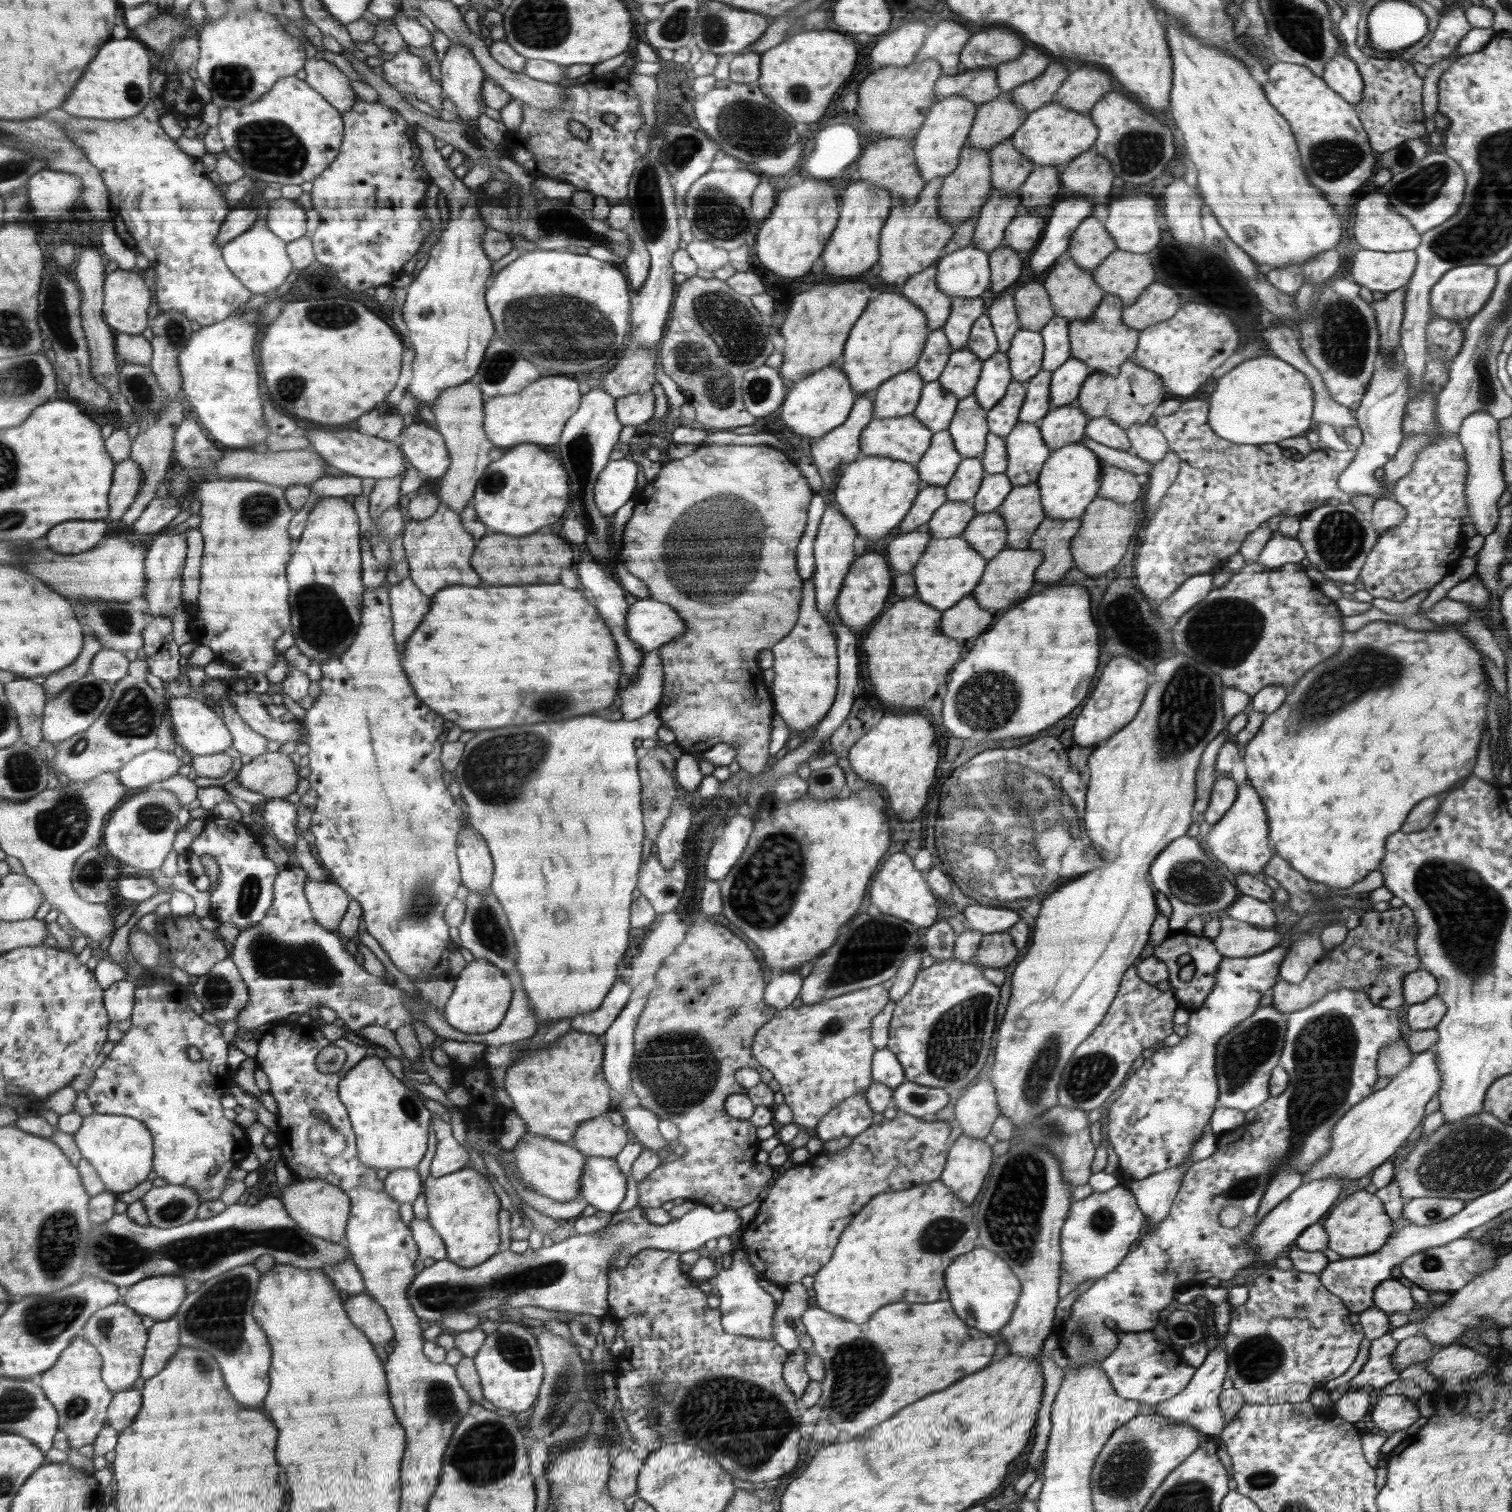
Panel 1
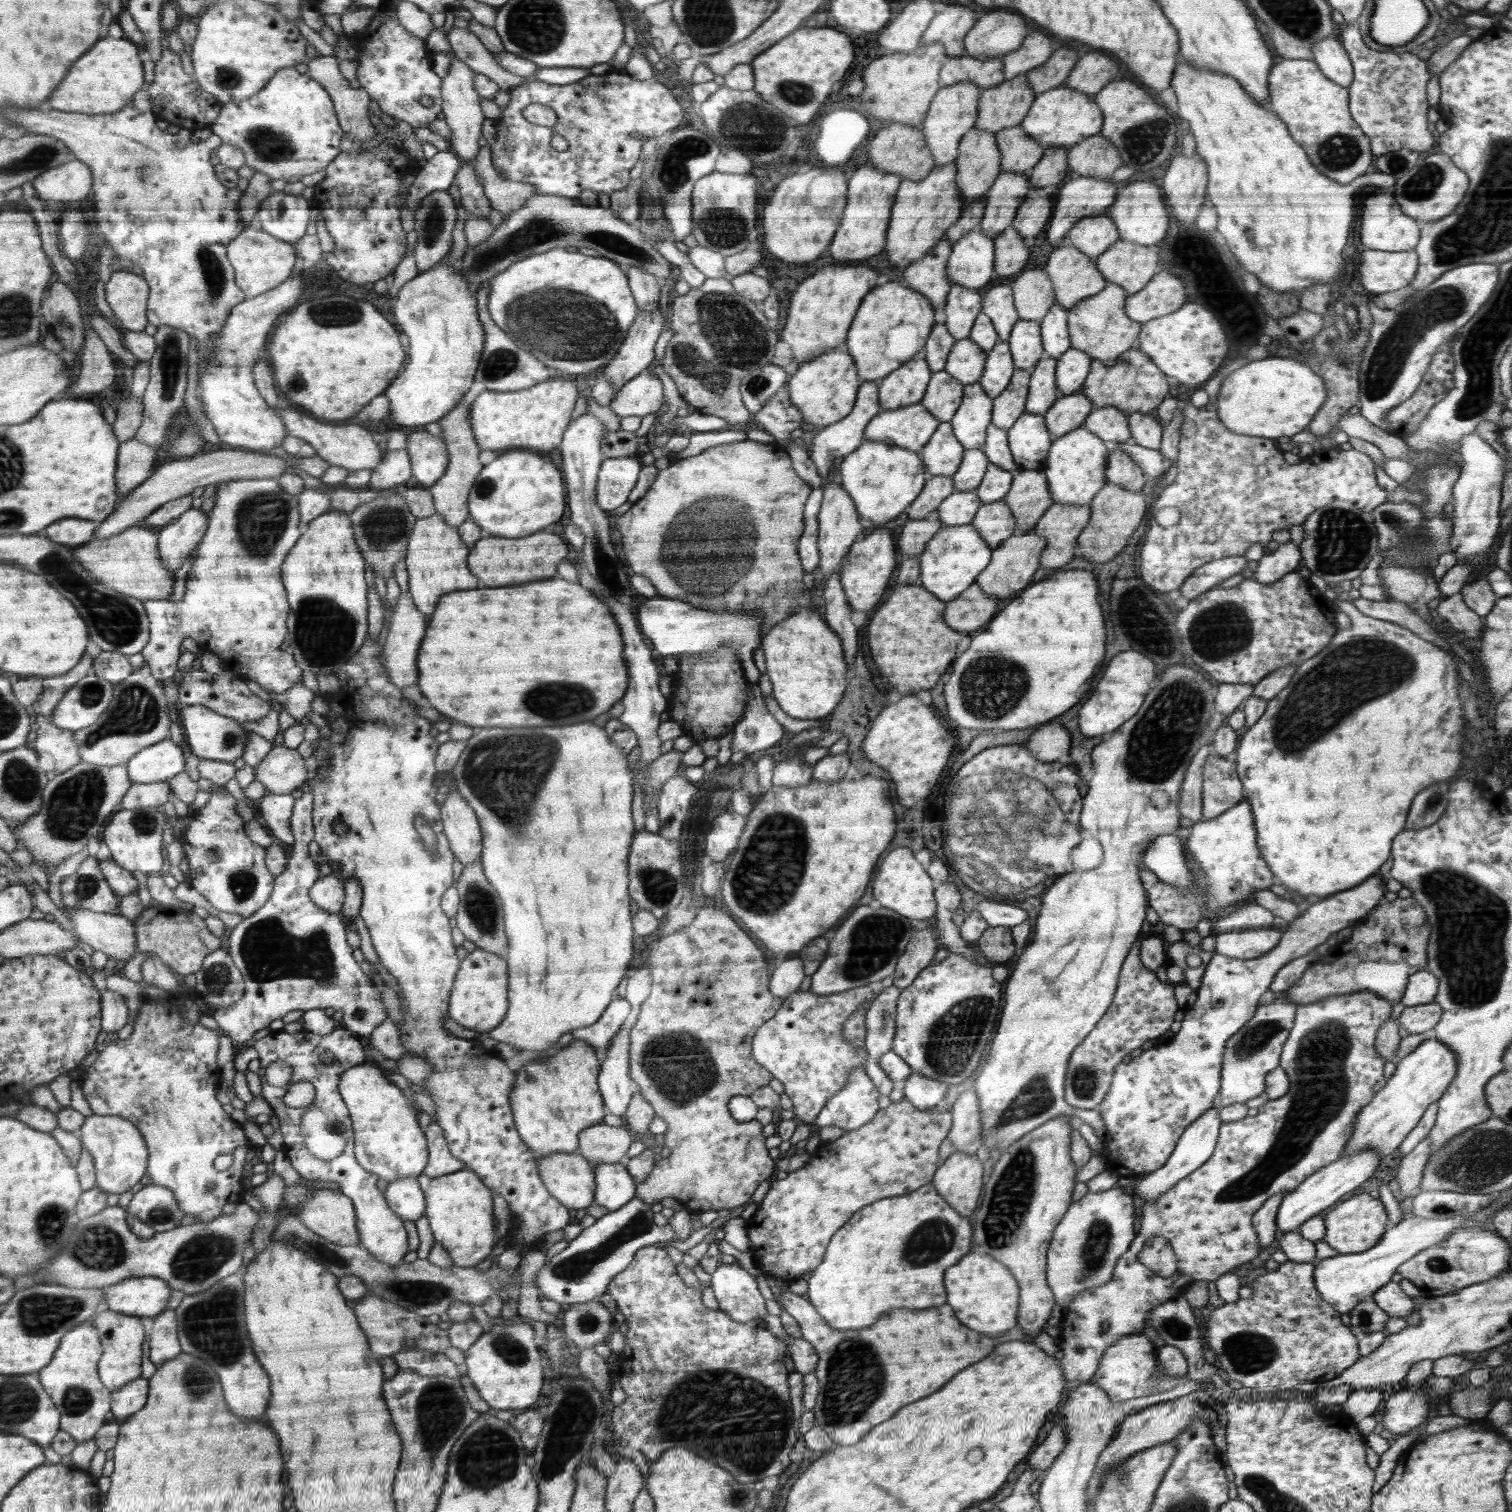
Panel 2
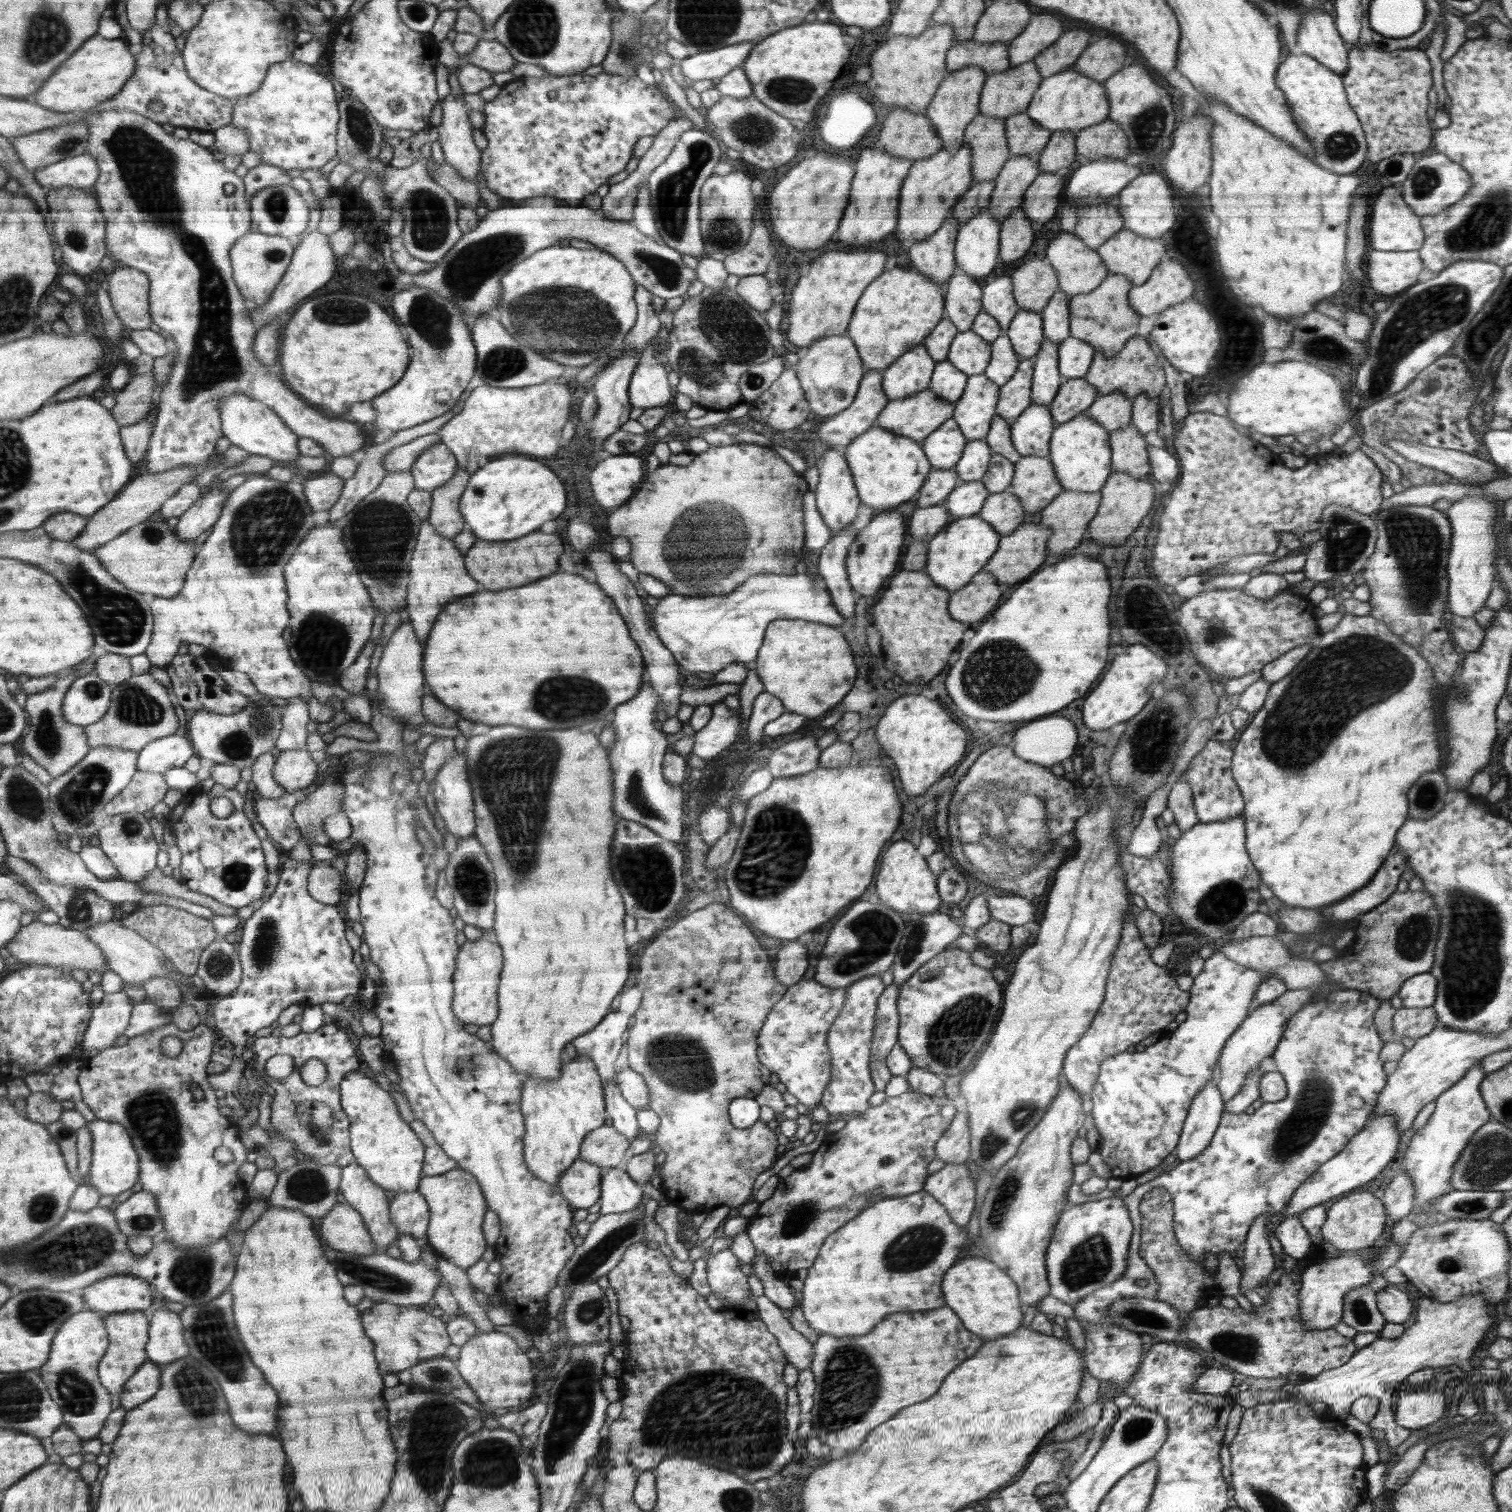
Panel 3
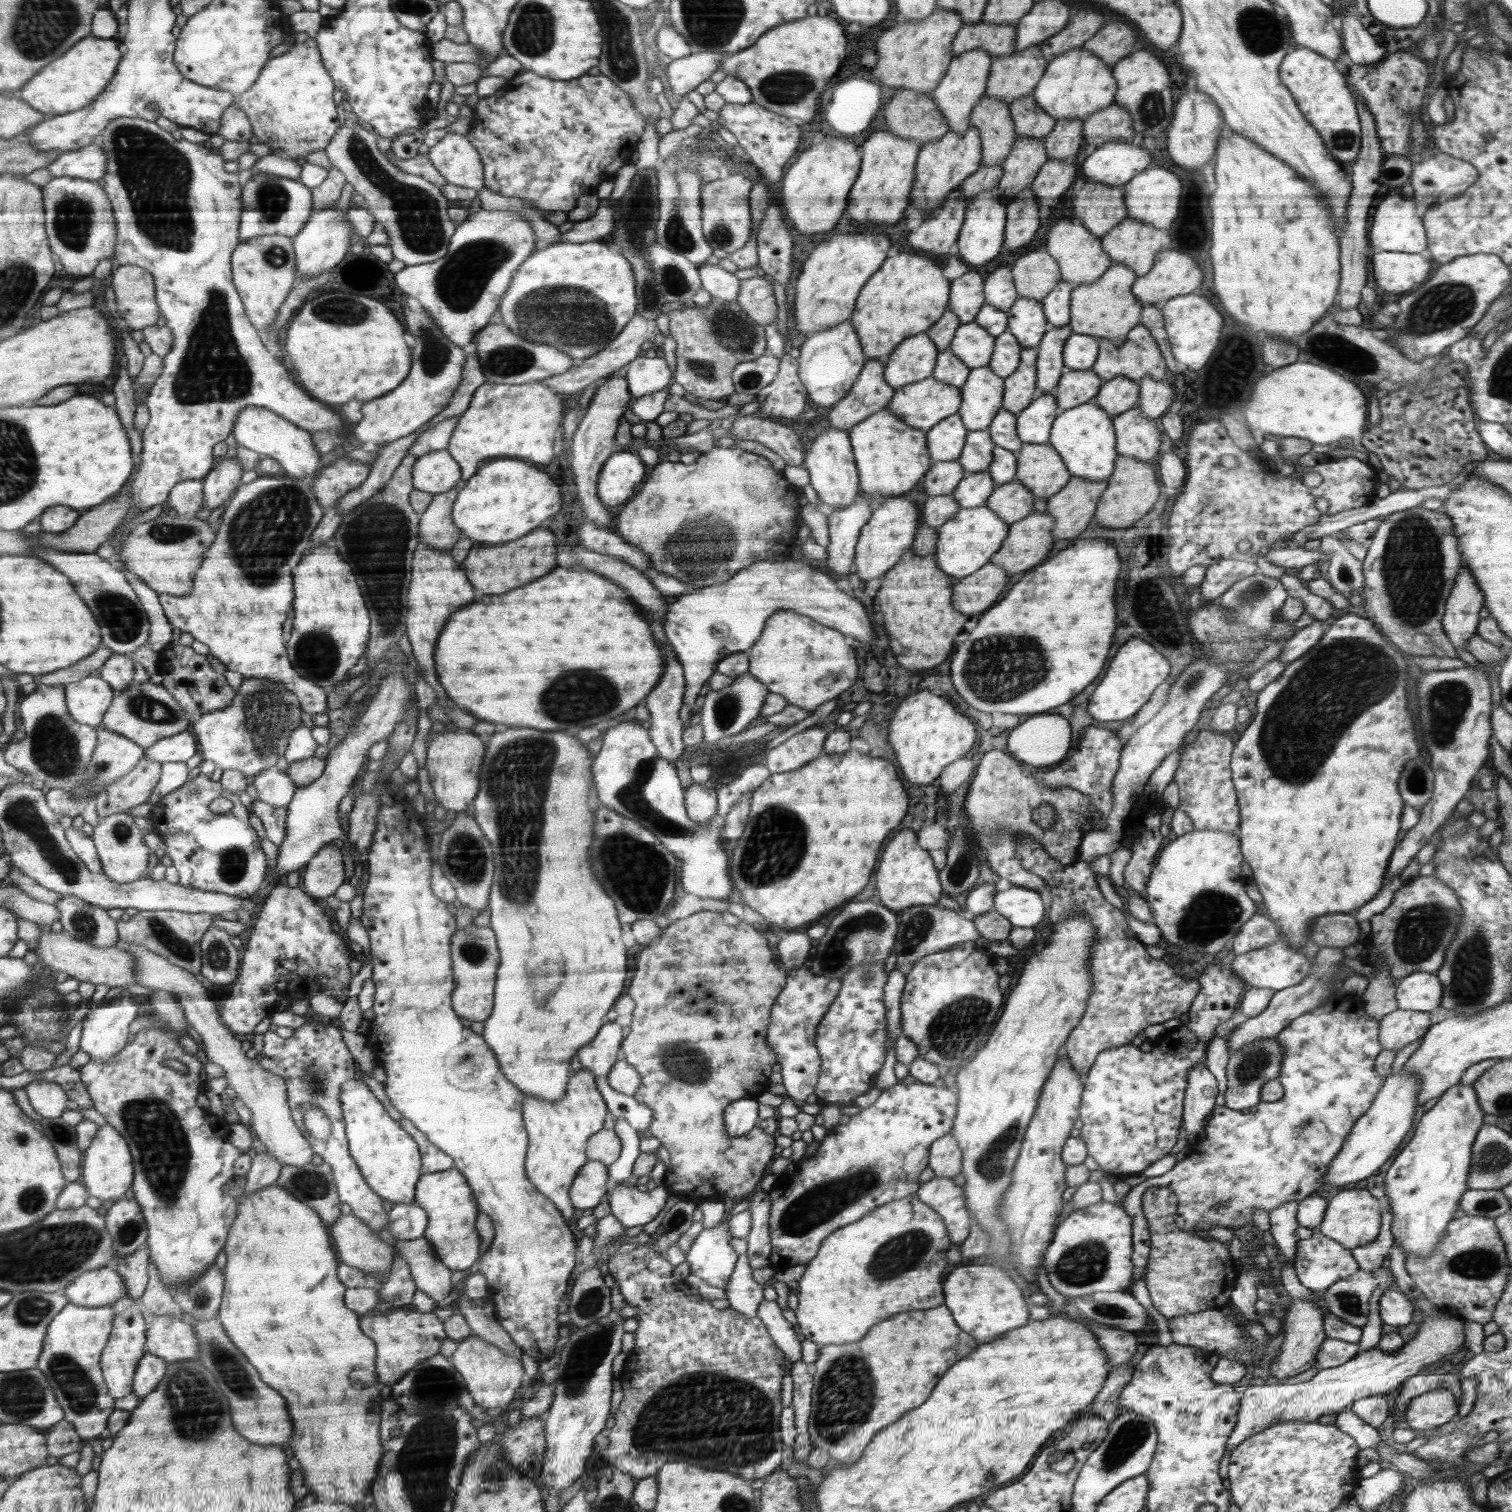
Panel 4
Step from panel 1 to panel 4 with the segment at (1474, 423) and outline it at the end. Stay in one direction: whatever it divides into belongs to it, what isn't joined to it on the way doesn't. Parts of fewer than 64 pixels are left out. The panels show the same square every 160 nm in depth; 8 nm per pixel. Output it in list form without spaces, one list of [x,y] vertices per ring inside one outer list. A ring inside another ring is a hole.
[[[1463,566],[1455,577],[1442,617],[1443,629],[1455,650],[1467,650],[1468,639],[1477,634],[1479,612],[1483,606],[1481,588],[1471,570]]]

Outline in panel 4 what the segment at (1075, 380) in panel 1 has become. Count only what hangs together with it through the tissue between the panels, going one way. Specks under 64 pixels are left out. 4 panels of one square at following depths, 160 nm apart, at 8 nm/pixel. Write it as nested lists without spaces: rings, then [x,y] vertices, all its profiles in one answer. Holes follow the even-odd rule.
[[[1073,333],[1066,339],[1064,365],[1067,370],[1088,370],[1100,355],[1100,339]]]

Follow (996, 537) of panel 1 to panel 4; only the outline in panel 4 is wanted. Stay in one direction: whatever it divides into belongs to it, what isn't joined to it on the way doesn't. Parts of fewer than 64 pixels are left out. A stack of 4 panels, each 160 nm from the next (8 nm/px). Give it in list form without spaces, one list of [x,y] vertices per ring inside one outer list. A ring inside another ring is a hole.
[[[1015,478],[1010,483],[997,487],[985,505],[993,509],[1006,524],[1011,525],[1034,511],[1036,499],[1030,489]]]

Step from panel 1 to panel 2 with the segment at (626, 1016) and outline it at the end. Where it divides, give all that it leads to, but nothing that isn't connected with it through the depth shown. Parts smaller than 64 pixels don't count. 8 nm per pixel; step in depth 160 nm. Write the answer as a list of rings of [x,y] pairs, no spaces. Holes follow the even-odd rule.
[[[632,1006],[630,1020],[622,1023],[621,1030],[617,1032],[616,1038],[610,1048],[603,1053],[601,1075],[598,1076],[598,1084],[601,1085],[601,1093],[605,1098],[606,1112],[625,1116],[632,1095],[639,1086],[630,1078],[629,1052],[630,1031],[638,1018],[641,1006]]]

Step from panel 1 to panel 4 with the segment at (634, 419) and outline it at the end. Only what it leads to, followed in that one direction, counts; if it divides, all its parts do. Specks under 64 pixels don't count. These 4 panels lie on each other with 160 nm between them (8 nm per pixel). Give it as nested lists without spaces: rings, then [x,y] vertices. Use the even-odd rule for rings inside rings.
[[[640,356],[626,364],[623,375],[634,400],[663,390],[672,380],[672,374],[662,358],[642,358]]]

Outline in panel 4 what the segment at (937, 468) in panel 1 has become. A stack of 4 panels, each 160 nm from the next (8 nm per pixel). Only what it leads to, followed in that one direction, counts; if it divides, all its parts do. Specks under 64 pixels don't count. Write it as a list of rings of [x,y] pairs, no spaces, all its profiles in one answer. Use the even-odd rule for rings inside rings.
[[[954,414],[928,431],[928,449],[935,461],[957,460],[969,430],[961,416]]]

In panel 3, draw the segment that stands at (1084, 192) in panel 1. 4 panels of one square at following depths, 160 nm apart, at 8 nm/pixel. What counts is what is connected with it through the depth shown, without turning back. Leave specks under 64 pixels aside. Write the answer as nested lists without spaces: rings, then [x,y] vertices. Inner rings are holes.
[[[1109,118],[1081,130],[1075,136],[1076,162],[1086,164],[1099,158],[1125,159],[1128,152],[1128,141],[1119,124]]]

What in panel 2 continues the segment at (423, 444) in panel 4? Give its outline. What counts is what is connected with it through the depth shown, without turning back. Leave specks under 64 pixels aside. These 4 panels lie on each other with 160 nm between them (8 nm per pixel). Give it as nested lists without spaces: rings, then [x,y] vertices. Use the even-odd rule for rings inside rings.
[[[406,449],[388,450],[385,460],[372,469],[368,488],[373,491],[389,490],[412,483],[411,465]]]

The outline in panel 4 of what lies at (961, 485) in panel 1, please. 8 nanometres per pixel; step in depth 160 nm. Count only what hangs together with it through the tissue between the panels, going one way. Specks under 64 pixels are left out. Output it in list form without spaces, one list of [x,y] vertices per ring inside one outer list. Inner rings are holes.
[[[969,431],[957,461],[967,474],[987,470],[993,461],[994,445],[987,431]]]

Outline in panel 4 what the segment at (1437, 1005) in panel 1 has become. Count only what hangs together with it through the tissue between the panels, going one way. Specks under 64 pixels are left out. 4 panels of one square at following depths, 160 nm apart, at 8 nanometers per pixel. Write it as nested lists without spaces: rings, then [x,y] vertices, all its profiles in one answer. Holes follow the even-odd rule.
[[[1396,1009],[1379,1021],[1378,1042],[1383,1049],[1398,1052],[1404,1046],[1422,1039],[1431,1025],[1430,1012]]]

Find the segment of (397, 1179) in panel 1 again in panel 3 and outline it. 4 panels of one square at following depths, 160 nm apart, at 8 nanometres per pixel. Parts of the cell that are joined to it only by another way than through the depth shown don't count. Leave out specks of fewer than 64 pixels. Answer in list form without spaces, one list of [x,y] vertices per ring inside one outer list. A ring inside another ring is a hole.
[[[416,1190],[412,1192],[397,1192],[392,1195],[390,1203],[393,1223],[399,1228],[399,1234],[411,1234],[414,1240],[424,1239],[429,1223],[429,1206],[426,1199]]]

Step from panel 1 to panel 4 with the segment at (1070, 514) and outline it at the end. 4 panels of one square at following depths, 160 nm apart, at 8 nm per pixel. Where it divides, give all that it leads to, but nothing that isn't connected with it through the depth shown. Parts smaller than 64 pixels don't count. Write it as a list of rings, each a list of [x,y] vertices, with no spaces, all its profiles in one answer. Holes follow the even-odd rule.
[[[1095,399],[1058,415],[1048,443],[1060,453],[1072,476],[1081,476],[1094,482],[1109,478],[1119,456],[1115,449],[1116,437],[1112,418],[1095,403]]]

